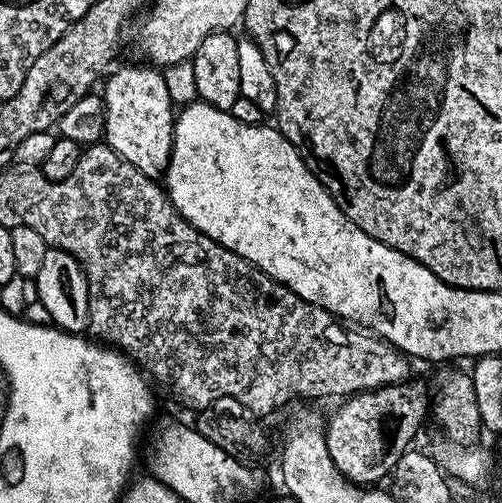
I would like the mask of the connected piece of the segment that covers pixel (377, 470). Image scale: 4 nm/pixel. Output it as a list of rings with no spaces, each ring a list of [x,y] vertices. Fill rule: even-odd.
[[[389,384],[372,392],[360,392],[343,399],[325,425],[328,454],[347,480],[359,486],[374,486],[393,473],[398,460],[418,436],[426,412],[431,411],[432,396],[422,384]]]

